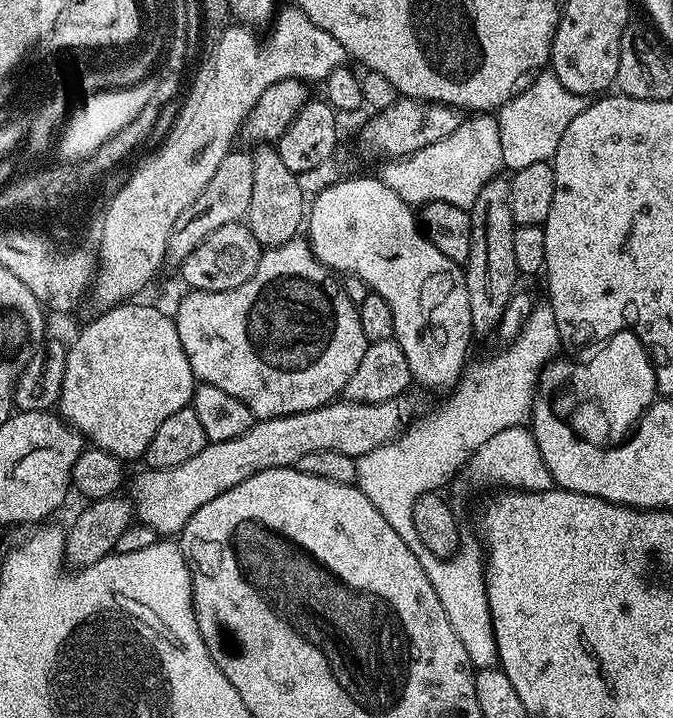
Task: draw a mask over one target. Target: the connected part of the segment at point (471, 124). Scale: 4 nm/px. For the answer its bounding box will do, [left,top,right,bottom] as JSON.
[378,114,504,210]

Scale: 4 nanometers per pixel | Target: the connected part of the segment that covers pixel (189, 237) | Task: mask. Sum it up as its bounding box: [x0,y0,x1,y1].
[166,150,254,266]

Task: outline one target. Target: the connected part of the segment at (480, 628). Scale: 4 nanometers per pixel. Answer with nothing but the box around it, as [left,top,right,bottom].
[422,543,497,670]

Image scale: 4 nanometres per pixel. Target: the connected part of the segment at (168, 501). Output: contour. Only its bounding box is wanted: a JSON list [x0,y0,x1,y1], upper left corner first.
[130,399,401,538]

